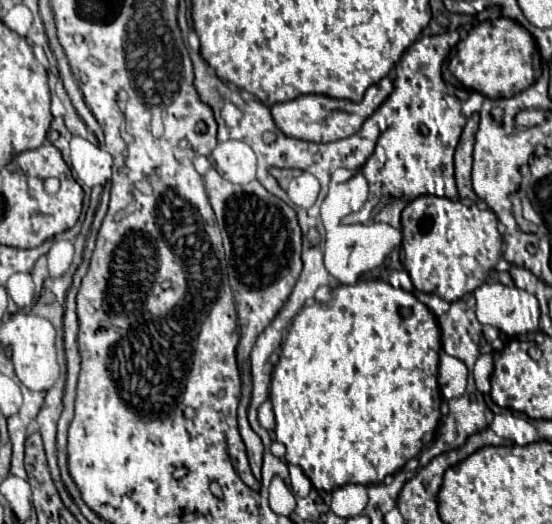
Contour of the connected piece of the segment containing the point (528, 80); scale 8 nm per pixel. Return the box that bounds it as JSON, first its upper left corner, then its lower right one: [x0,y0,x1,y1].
[449,17,535,99]

